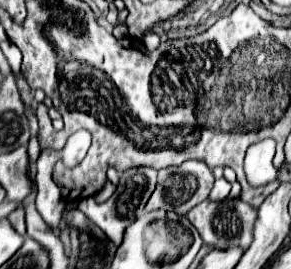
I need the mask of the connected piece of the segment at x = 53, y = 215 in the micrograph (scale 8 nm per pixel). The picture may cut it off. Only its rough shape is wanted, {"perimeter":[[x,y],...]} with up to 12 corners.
{"perimeter":[[59,153],[37,159],[37,211],[49,227],[61,223],[65,201],[51,179]]}

